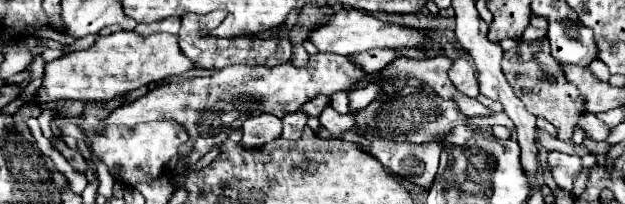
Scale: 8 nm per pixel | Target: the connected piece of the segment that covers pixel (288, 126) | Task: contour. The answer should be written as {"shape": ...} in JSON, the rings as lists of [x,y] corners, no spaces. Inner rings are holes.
{"shape":[[[297,110],[293,114],[287,114],[283,118],[283,138],[287,140],[297,140],[301,136],[301,130],[305,128],[309,116],[303,110]]]}

